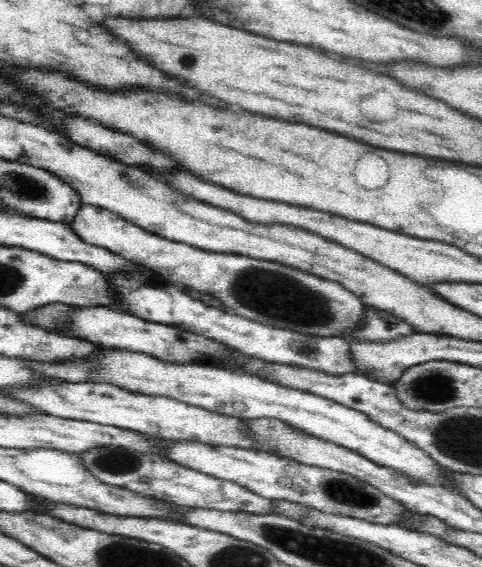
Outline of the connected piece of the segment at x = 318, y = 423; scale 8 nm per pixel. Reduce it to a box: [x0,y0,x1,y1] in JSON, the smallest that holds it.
[24,349,464,496]

